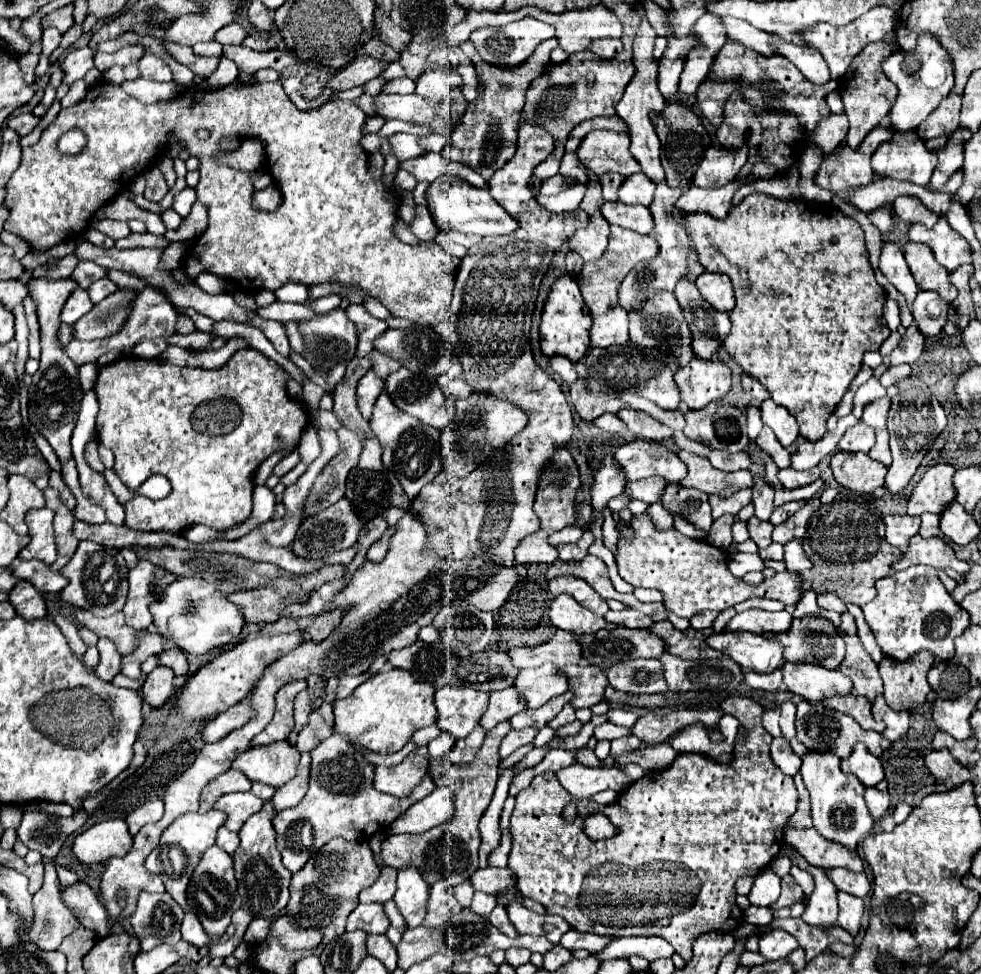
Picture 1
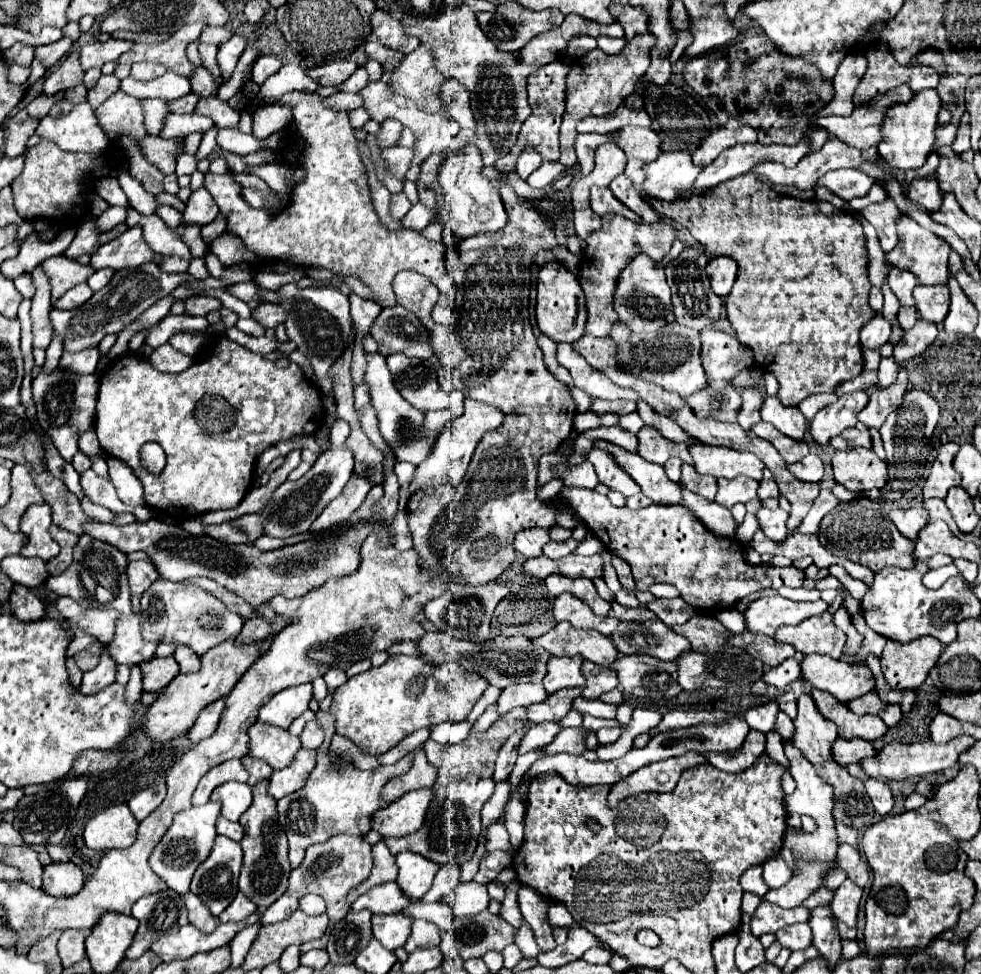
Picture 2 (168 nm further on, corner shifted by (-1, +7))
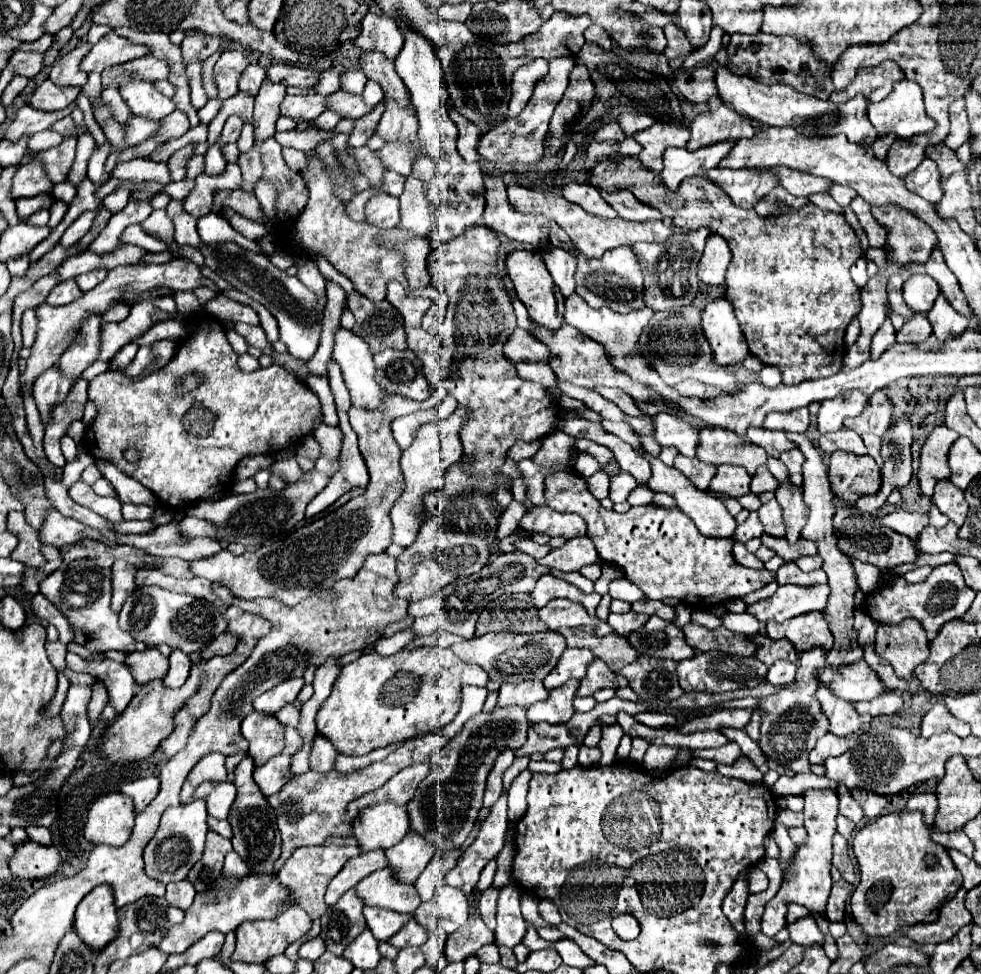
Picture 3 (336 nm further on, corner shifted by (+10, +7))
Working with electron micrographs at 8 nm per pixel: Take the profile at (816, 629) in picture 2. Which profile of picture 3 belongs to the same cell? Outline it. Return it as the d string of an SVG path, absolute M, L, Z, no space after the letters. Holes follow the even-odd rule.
M820 611L804 613L800 617L784 621L782 625L768 623L766 635L770 639L792 641L792 645L796 645L796 649L800 653L804 653L804 649L812 649L812 647L820 647L824 651L832 649L832 633Z

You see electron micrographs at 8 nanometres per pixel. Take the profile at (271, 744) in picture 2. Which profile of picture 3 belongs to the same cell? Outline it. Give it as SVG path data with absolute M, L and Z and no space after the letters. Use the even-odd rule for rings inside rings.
M252 711L242 721L242 735L250 743L248 755L256 765L264 765L270 757L284 749L284 727L276 721L276 717Z

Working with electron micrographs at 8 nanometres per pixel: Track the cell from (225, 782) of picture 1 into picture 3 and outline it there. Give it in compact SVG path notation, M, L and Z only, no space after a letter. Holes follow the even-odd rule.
M210 753L198 761L198 765L190 771L182 793L180 793L180 803L188 803L196 787L204 781L226 781L226 767L224 767L226 757L222 753Z

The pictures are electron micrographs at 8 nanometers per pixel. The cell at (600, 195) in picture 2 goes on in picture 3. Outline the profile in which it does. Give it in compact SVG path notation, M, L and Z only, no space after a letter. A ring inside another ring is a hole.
M568 183L568 185L564 185L562 195L564 195L568 201L580 205L584 211L592 213L592 215L598 215L598 217L604 217L604 219L614 219L614 217L618 217L616 209L614 209L612 205L608 205L608 203L604 201L604 197L600 195L600 191L598 191L596 187L592 187L592 185Z

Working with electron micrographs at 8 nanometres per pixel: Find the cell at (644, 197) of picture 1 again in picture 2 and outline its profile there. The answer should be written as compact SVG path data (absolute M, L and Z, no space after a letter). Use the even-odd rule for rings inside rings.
M685 151L661 153L657 161L647 165L647 179L643 183L641 195L645 199L665 199L677 201L681 193L693 189L701 167L691 161L691 155Z

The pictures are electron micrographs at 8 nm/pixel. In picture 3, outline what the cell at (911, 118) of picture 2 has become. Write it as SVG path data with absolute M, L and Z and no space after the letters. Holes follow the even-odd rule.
M908 79L894 83L894 91L886 99L870 103L868 117L882 137L894 133L908 141L918 133L934 129L934 121L924 111L920 85Z

